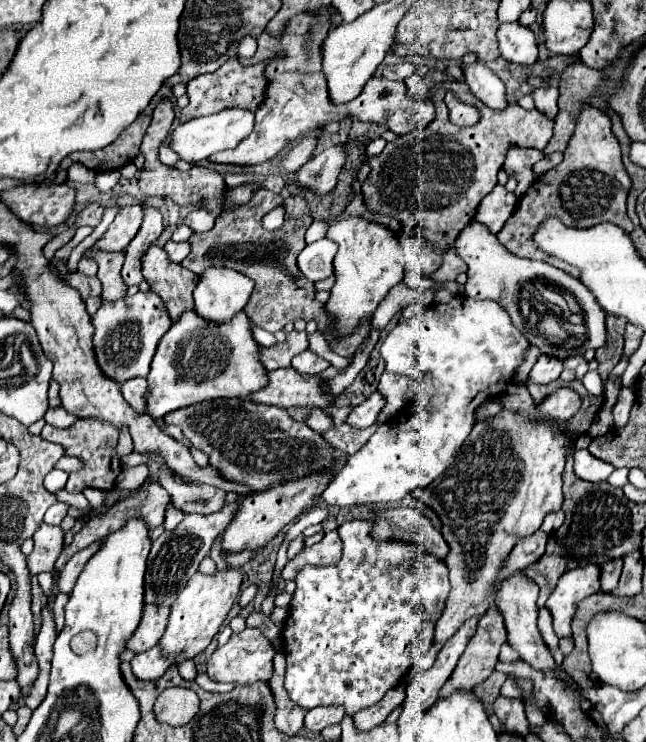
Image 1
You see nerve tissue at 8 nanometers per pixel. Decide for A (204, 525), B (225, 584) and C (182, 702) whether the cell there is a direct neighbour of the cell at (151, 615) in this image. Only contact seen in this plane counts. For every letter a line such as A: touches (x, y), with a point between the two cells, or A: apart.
A: touches (158, 605)
B: touches (166, 625)
C: apart

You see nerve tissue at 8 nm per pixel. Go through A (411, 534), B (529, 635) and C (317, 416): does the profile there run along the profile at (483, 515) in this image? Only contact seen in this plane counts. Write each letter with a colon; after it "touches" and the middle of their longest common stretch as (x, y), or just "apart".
A: touches (446, 542)
B: touches (498, 591)
C: apart

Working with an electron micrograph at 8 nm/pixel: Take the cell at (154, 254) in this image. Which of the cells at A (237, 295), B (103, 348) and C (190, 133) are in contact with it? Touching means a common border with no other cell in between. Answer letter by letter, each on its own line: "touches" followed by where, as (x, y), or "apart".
A: touches (193, 292)
B: touches (163, 303)
C: apart

